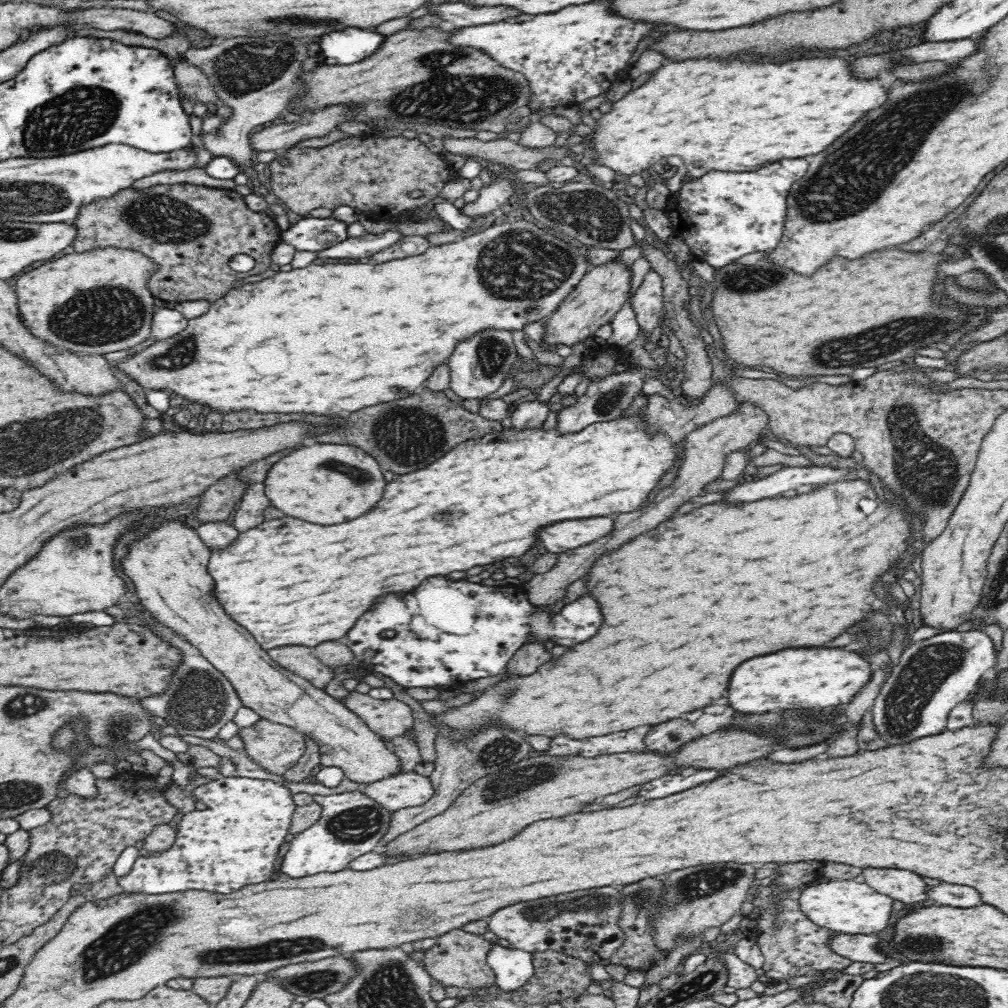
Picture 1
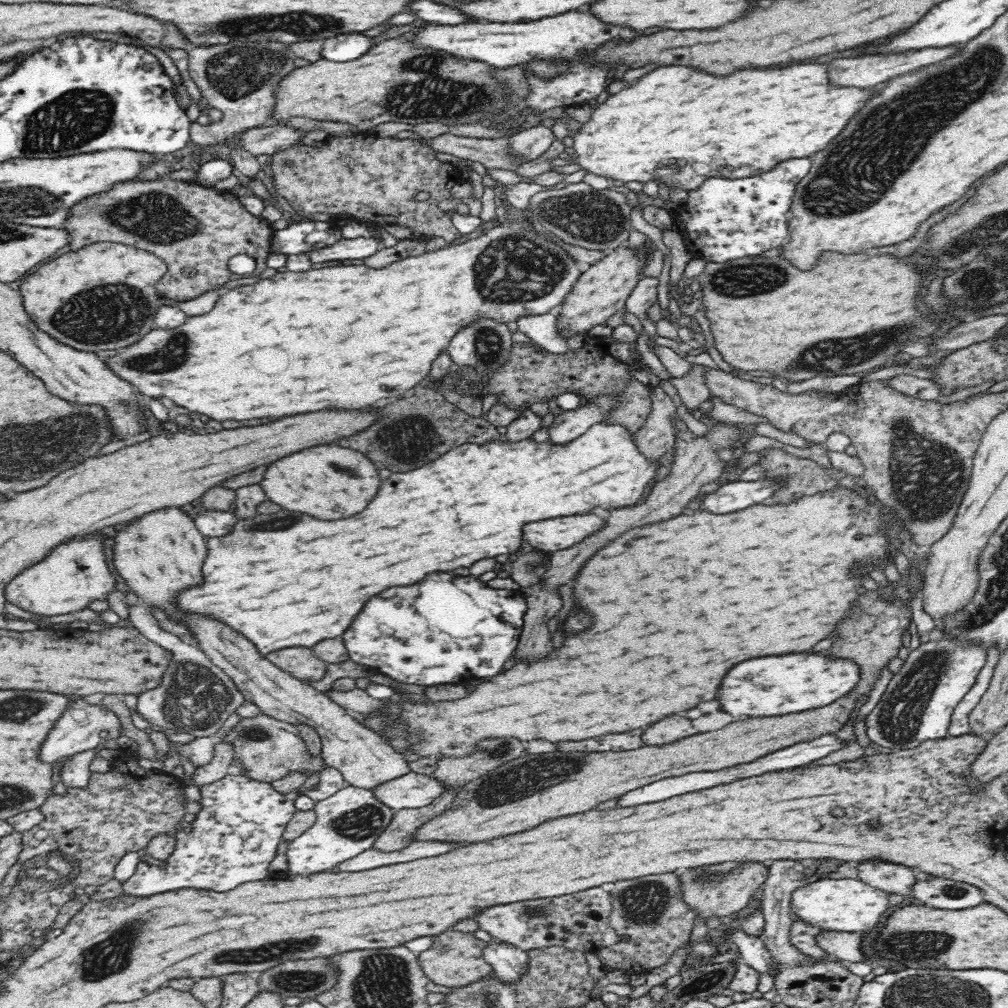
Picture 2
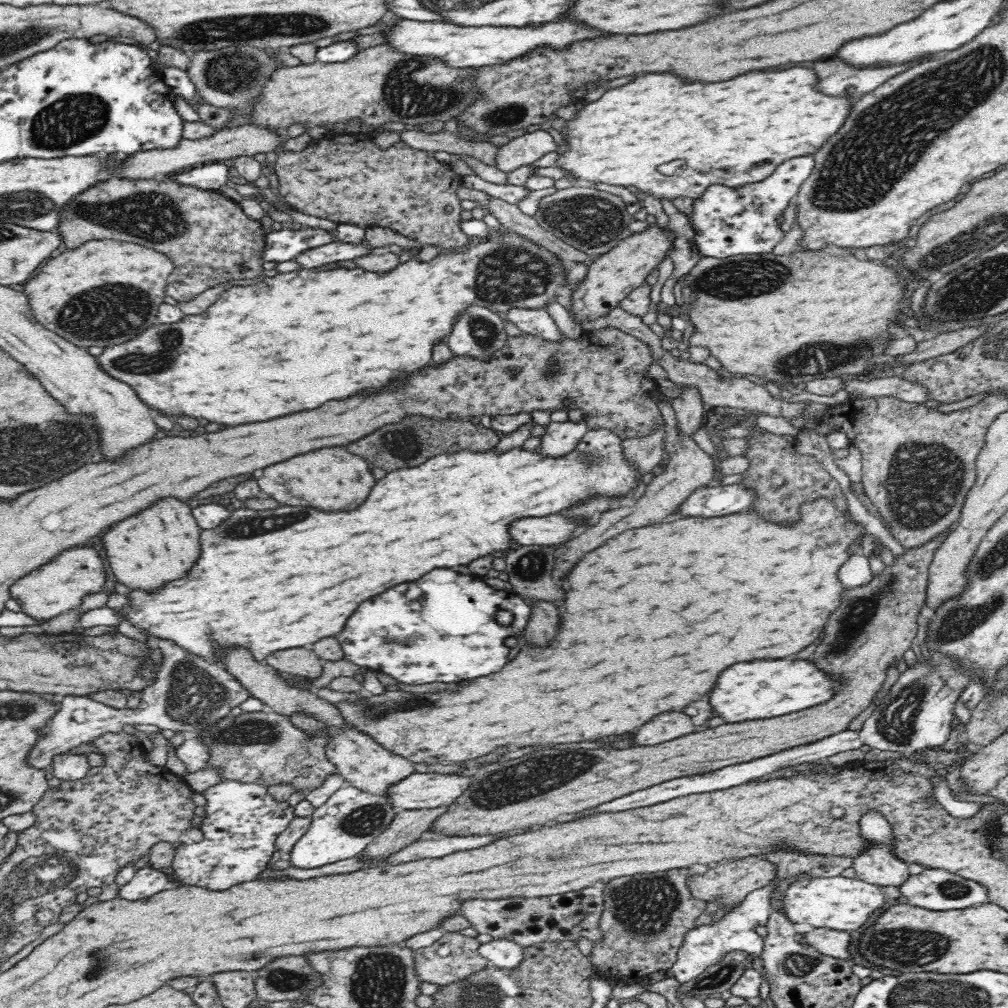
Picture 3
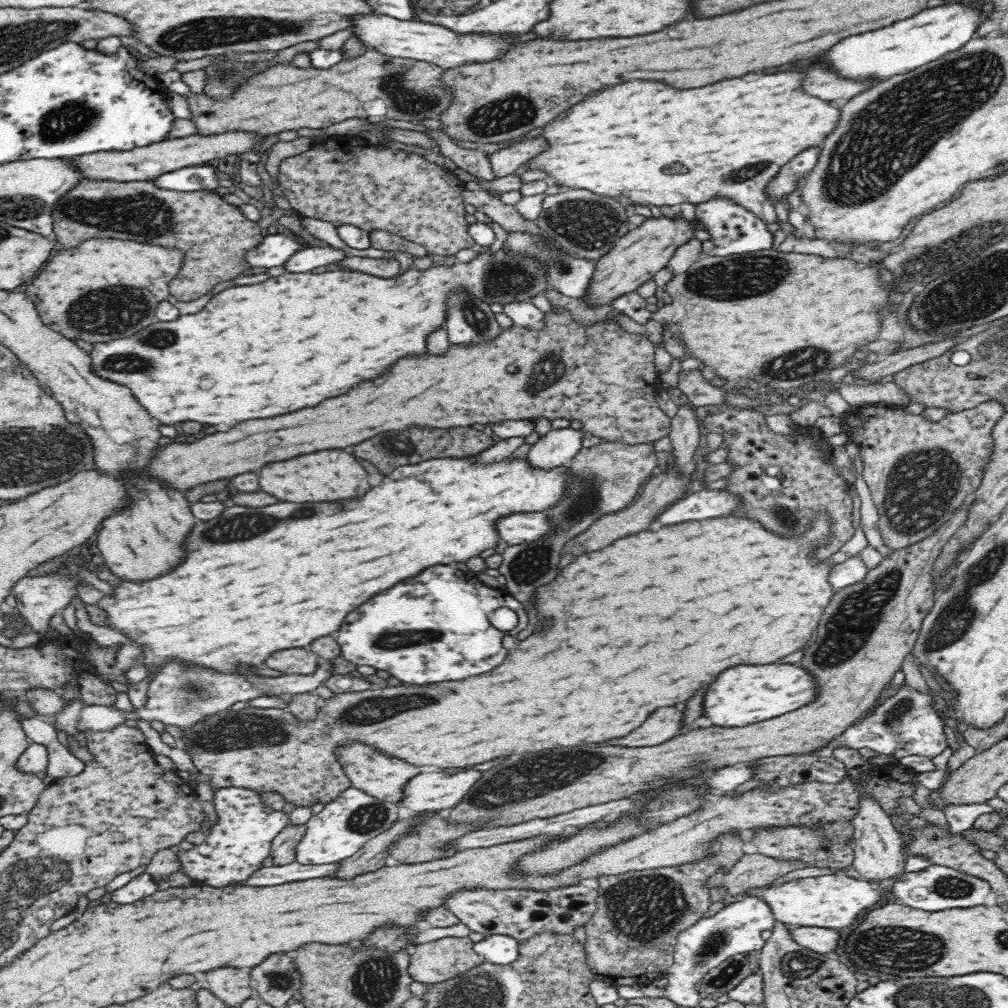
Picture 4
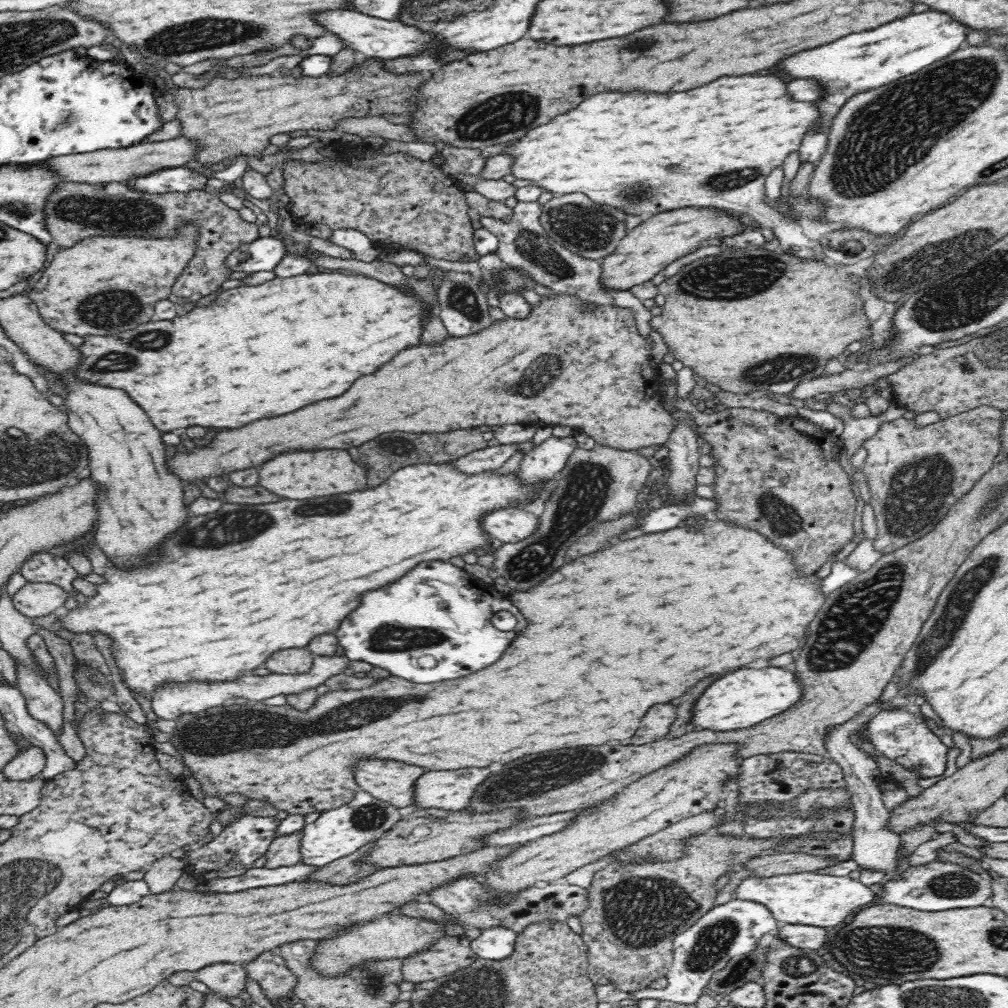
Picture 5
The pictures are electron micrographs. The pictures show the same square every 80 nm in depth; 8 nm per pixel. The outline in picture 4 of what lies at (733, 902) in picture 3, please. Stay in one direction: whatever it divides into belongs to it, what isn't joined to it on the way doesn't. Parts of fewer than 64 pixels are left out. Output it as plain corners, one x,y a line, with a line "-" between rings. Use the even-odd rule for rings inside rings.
762,853
745,854
728,874
720,870
709,878
708,884
709,888
718,888
718,884
722,884
727,890
729,901
736,900
742,898
748,888
764,886
793,870
808,866
805,860
784,860

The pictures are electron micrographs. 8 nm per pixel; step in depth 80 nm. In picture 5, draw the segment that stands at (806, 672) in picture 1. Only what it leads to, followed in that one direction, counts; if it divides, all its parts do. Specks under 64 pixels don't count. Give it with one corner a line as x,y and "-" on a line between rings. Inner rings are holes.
788,667
788,670
784,668
762,668
762,670
740,668
708,686
708,690
700,696
700,700
696,700
692,708
694,718
690,720
690,724
694,725
696,731
726,732
748,728
794,706
801,697
801,687
791,667

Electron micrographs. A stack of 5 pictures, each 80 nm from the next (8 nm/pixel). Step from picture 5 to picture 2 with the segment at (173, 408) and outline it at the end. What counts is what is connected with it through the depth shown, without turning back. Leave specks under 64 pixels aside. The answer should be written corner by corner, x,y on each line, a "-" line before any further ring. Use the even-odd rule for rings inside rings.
518,224
491,225
487,230
470,236
470,240
463,244
449,244
420,256
406,257
396,264
390,264
380,270
372,270
368,266
337,265
322,269
304,269
302,272
285,271
276,273
268,280
259,280
255,284
242,285
232,290
224,291
216,301
214,308
200,316
188,316
184,324
176,328
152,328
134,344
117,349
113,356
106,357
104,363
110,367
122,380
128,381
137,392
146,399
168,398
176,406
184,406
190,412
200,412
210,416
212,420
252,420
252,418
282,418
292,414
304,412
318,412
322,408
364,408
372,406
382,398
398,398
406,390
412,390
422,378
428,376
430,364
434,358
448,348
450,338
464,328
466,324
474,322
476,318
488,316
500,322
514,322
518,316
530,314
546,314
561,304
581,276
574,260
564,248
546,240
540,235
540,230
524,229

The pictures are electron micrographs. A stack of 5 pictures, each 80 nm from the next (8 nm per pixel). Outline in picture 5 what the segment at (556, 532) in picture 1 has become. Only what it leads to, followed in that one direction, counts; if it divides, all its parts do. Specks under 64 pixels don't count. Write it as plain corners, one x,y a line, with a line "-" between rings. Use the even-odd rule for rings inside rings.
494,508
488,516
480,518
480,527
488,532
493,544
524,540
536,526
538,517
516,508

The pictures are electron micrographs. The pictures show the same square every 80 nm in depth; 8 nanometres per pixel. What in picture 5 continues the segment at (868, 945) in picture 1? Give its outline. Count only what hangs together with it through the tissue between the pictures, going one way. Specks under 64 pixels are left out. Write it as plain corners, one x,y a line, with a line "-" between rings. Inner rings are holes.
782,923
773,934
788,945
807,950
820,948
828,938
828,932
824,928
804,924

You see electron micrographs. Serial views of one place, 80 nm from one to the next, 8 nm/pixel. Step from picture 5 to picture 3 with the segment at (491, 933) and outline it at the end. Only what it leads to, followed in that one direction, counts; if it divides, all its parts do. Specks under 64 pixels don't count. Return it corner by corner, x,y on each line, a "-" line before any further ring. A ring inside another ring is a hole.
492,938
491,941
478,946
478,953
483,956
491,966
508,969
518,966
524,954
523,946
507,938

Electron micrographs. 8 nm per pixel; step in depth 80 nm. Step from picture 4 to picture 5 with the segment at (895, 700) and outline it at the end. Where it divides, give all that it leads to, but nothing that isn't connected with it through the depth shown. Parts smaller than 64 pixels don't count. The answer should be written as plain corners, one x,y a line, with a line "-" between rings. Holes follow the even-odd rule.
907,696
908,705
901,710
878,711
865,726
865,734
878,752
884,757
914,772
918,779
938,778
947,768
949,749
924,725
920,706
916,706
916,696

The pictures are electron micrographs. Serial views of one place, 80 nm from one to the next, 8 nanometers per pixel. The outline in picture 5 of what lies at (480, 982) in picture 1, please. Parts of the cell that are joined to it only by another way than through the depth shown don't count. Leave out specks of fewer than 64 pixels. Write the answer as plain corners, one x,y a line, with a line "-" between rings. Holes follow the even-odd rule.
446,935
421,953
406,957
402,962
402,980
420,983
436,980
472,964
479,956
470,948
465,936

